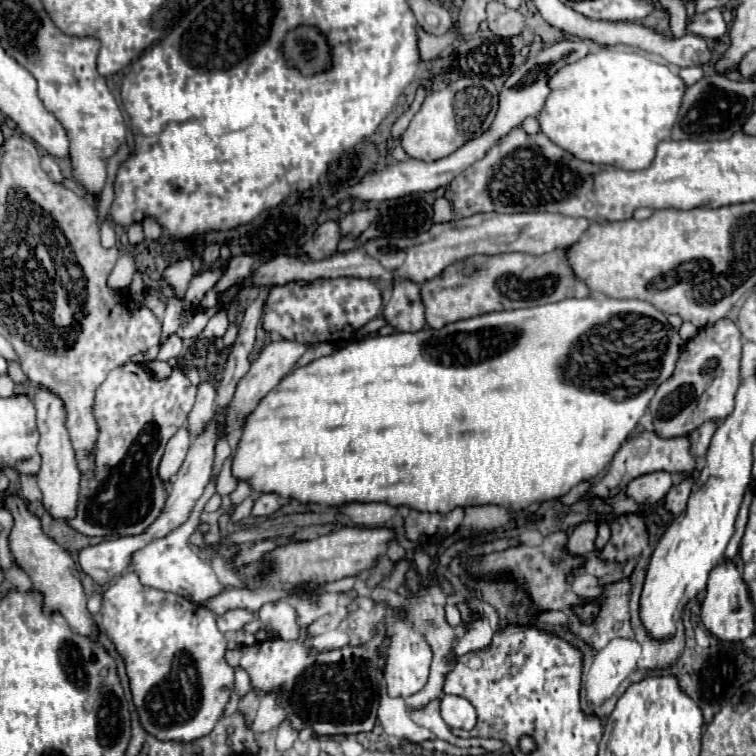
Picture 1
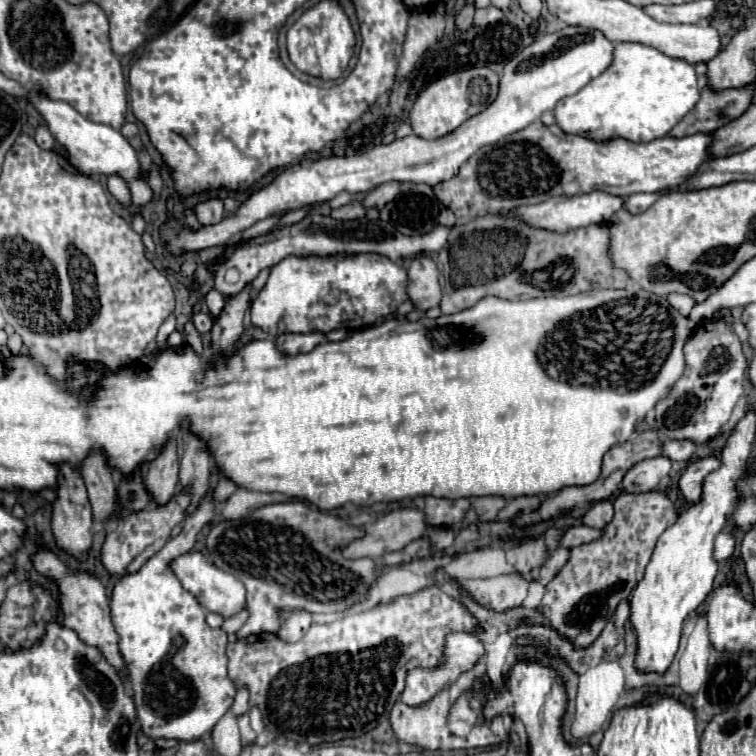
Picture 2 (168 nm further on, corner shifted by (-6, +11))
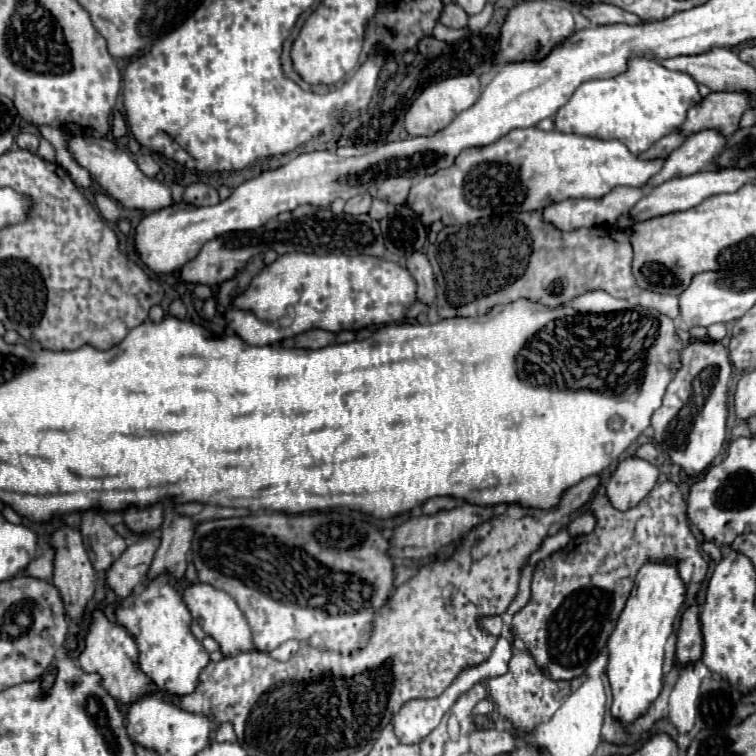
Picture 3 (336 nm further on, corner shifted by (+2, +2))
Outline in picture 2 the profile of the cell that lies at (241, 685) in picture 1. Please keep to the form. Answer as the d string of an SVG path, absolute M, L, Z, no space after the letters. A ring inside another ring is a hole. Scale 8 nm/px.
M239 685L237 689L237 695L235 695L235 701L233 701L233 713L235 715L241 715L245 711L249 711L249 689L245 685Z

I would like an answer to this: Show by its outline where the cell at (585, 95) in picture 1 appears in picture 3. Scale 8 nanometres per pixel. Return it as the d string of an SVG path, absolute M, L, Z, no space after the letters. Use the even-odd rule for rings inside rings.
M631 58L629 70L609 78L609 80L591 80L585 82L569 102L557 112L555 126L565 134L583 134L601 140L619 140L631 154L641 154L649 150L659 138L675 132L687 110L701 102L695 80L677 70L669 70L653 58Z

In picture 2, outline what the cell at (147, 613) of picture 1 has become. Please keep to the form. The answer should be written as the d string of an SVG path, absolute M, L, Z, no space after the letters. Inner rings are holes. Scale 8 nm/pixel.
M213 487L203 495L203 499L197 503L195 511L187 515L183 521L181 535L167 541L167 545L155 553L137 573L123 575L113 591L111 591L111 619L113 627L119 633L119 651L127 663L129 677L135 689L135 705L137 715L141 721L141 729L147 737L153 739L179 739L179 741L197 741L205 733L209 733L217 721L227 713L227 709L233 703L233 697L237 693L235 683L227 675L227 635L221 629L211 629L205 621L207 611L199 605L199 601L183 589L181 581L175 577L175 573L169 569L169 561L191 551L195 545L197 533L207 525L217 509L217 501L213 499Z

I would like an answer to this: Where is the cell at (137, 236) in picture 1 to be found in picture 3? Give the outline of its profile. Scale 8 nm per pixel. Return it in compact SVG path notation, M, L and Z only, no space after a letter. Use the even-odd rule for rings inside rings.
M75 136L69 142L69 148L75 156L75 160L87 168L93 176L95 182L99 182L99 186L103 186L107 190L109 196L113 196L117 202L121 202L125 208L129 210L145 210L145 212L155 212L161 208L167 208L173 204L173 196L171 196L171 188L165 186L163 182L145 176L139 166L135 164L135 160L119 150L111 140L107 138L89 138L89 136Z

